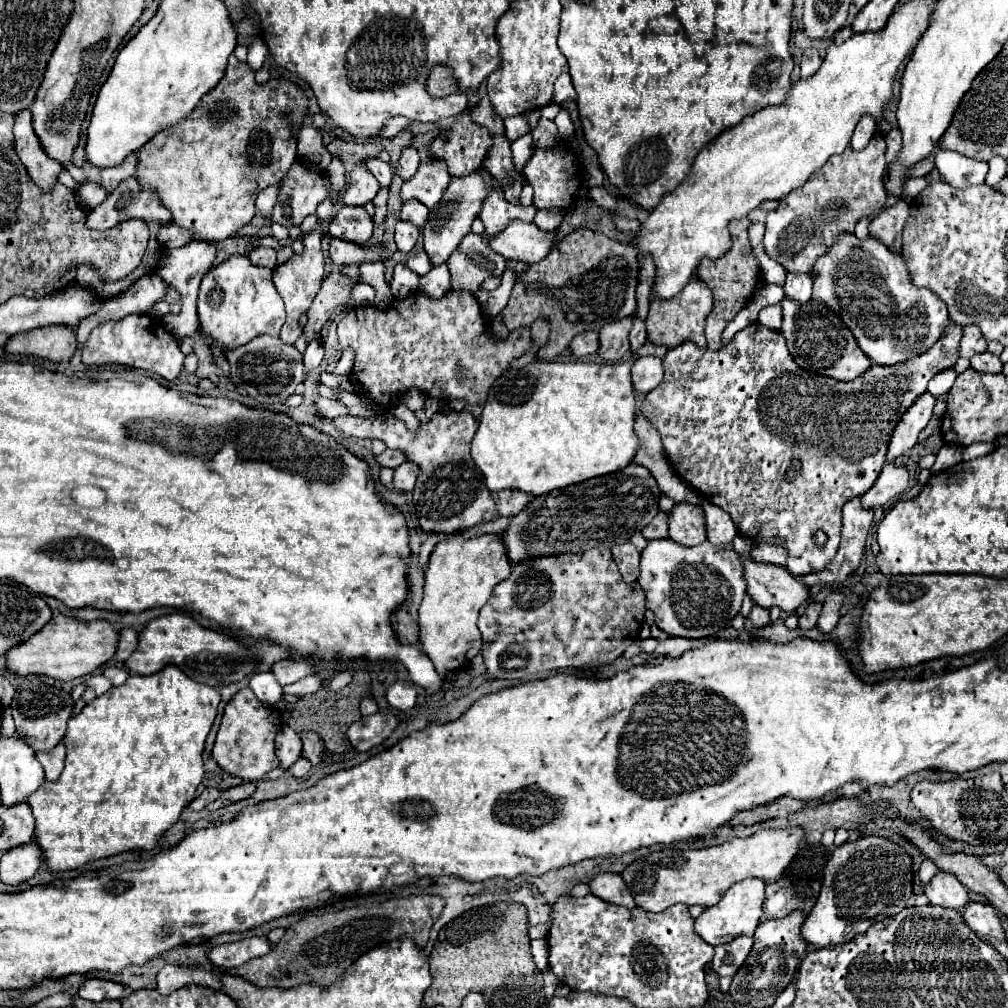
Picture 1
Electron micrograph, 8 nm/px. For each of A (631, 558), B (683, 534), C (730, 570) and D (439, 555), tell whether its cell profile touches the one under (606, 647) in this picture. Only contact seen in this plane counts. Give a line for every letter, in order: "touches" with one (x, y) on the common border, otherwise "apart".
A: touches (619, 569)
B: apart
C: touches (645, 593)
D: touches (486, 602)

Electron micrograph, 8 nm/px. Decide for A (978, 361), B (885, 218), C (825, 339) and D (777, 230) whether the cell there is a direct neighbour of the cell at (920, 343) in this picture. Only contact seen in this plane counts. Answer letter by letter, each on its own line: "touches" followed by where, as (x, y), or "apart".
A: apart
B: touches (883, 243)
C: touches (845, 326)
D: touches (830, 246)

